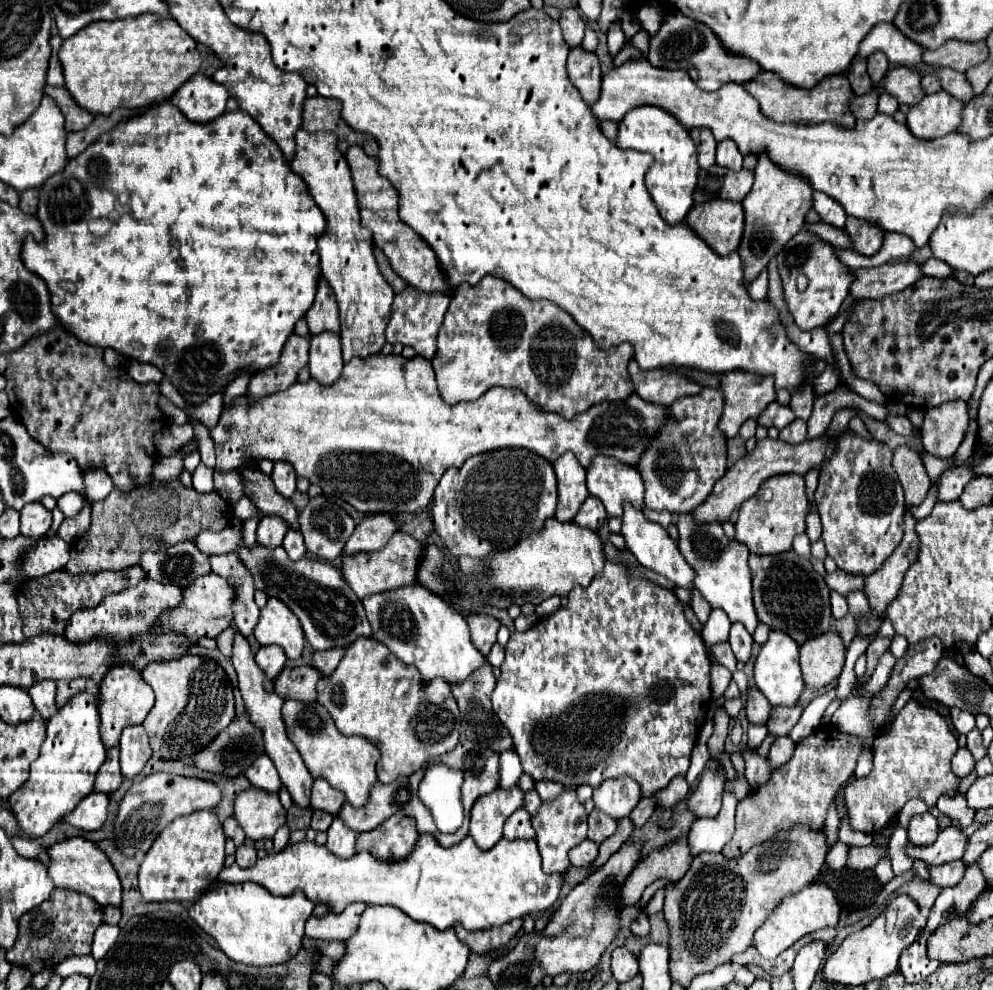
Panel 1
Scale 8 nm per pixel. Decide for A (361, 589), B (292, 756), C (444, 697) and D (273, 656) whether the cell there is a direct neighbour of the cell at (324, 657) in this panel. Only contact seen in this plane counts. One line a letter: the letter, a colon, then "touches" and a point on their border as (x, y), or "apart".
A: apart
B: apart
C: touches (336, 665)
D: apart

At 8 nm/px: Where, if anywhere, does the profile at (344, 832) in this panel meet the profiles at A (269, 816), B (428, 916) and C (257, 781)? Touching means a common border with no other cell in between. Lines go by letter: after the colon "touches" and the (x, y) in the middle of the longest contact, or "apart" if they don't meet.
A: apart
B: touches (338, 856)
C: apart

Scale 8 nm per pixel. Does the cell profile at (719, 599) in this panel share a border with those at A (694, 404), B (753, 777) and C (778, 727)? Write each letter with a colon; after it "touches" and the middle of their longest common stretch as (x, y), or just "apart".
A: touches (682, 511)
B: apart
C: apart

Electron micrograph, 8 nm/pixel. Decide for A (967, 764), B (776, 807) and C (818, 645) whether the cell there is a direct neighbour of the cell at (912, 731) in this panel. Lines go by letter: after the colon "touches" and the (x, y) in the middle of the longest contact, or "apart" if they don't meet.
A: touches (951, 765)
B: touches (847, 783)
C: apart

